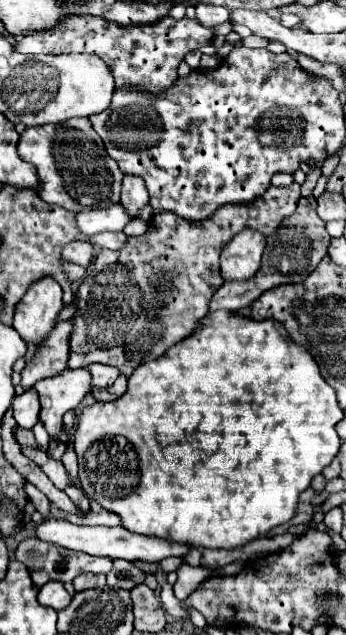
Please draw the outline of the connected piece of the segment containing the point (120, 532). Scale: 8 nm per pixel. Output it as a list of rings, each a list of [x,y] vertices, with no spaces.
[[[43,519],[41,525],[35,527],[37,529],[37,537],[41,540],[59,545],[59,547],[67,547],[71,551],[83,551],[87,555],[93,557],[111,557],[111,559],[145,559],[149,563],[159,563],[165,557],[171,555],[179,555],[183,557],[191,545],[185,543],[171,543],[167,539],[161,537],[153,537],[153,535],[137,535],[127,531],[125,527],[85,527],[85,525],[73,525],[67,519]]]

